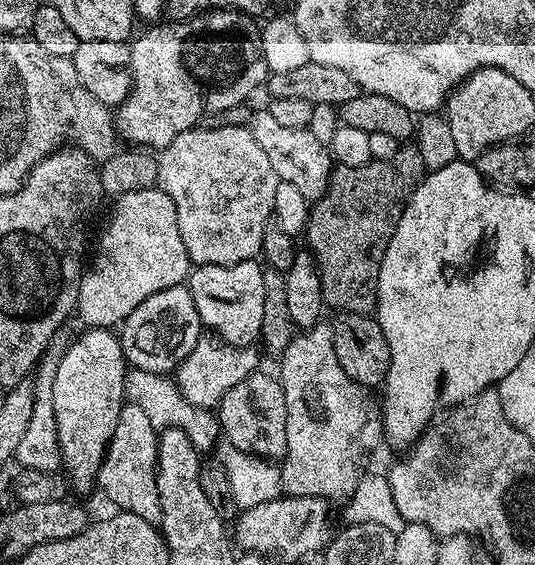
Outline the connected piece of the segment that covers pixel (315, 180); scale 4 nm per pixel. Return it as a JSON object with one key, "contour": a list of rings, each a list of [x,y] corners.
{"contour":[[[268,109],[257,112],[253,121],[250,121],[249,128],[255,141],[262,146],[263,153],[267,153],[267,157],[271,158],[271,169],[275,170],[280,182],[294,185],[310,203],[321,199],[329,185],[333,159],[328,148],[315,140],[308,128],[290,129],[279,125],[279,121],[271,116]]]}

